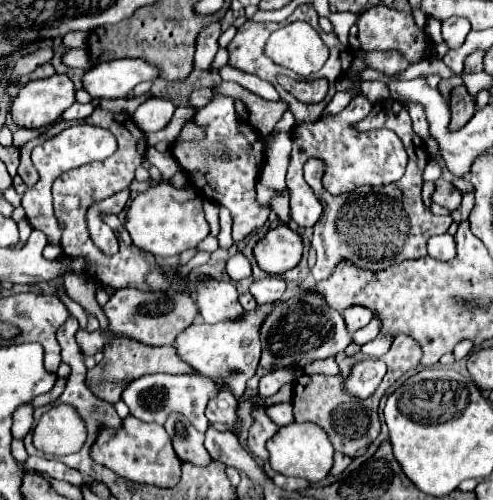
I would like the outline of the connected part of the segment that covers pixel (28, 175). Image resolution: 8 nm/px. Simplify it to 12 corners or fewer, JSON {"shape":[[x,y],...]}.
{"shape":[[34,141],[20,149],[20,175],[27,187],[34,186],[39,177],[30,153]]}

